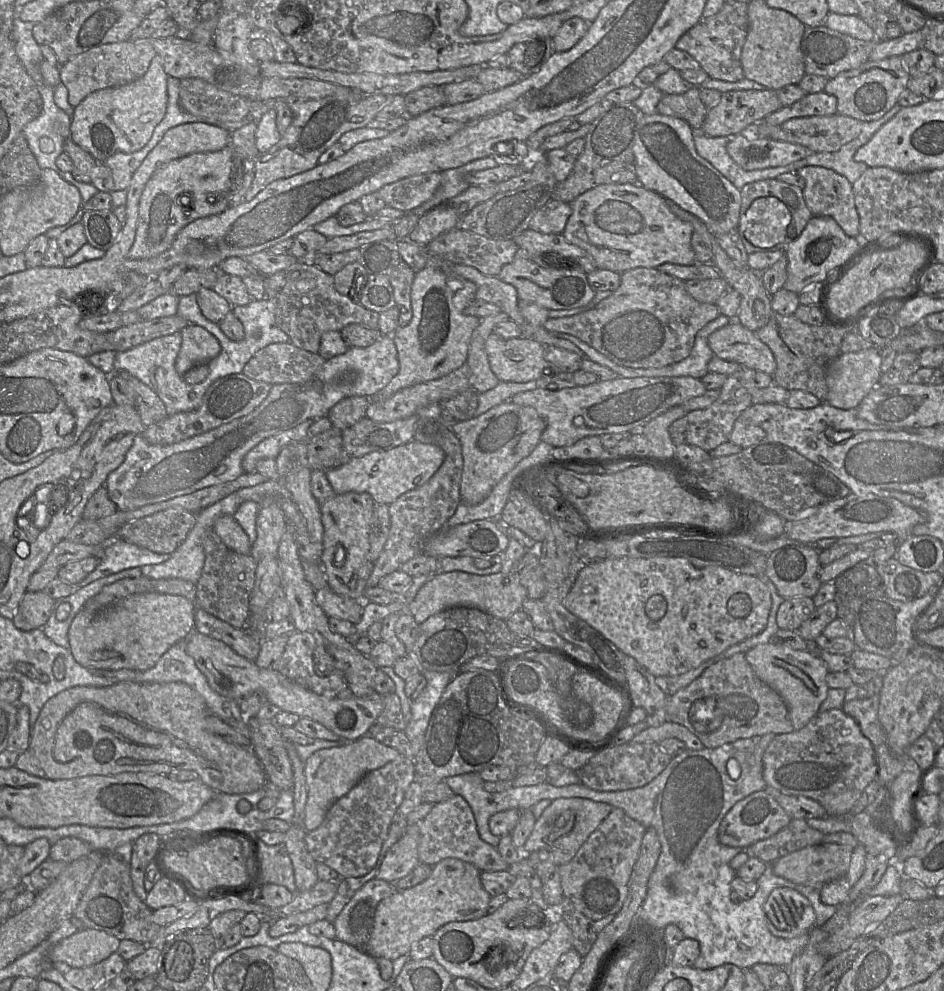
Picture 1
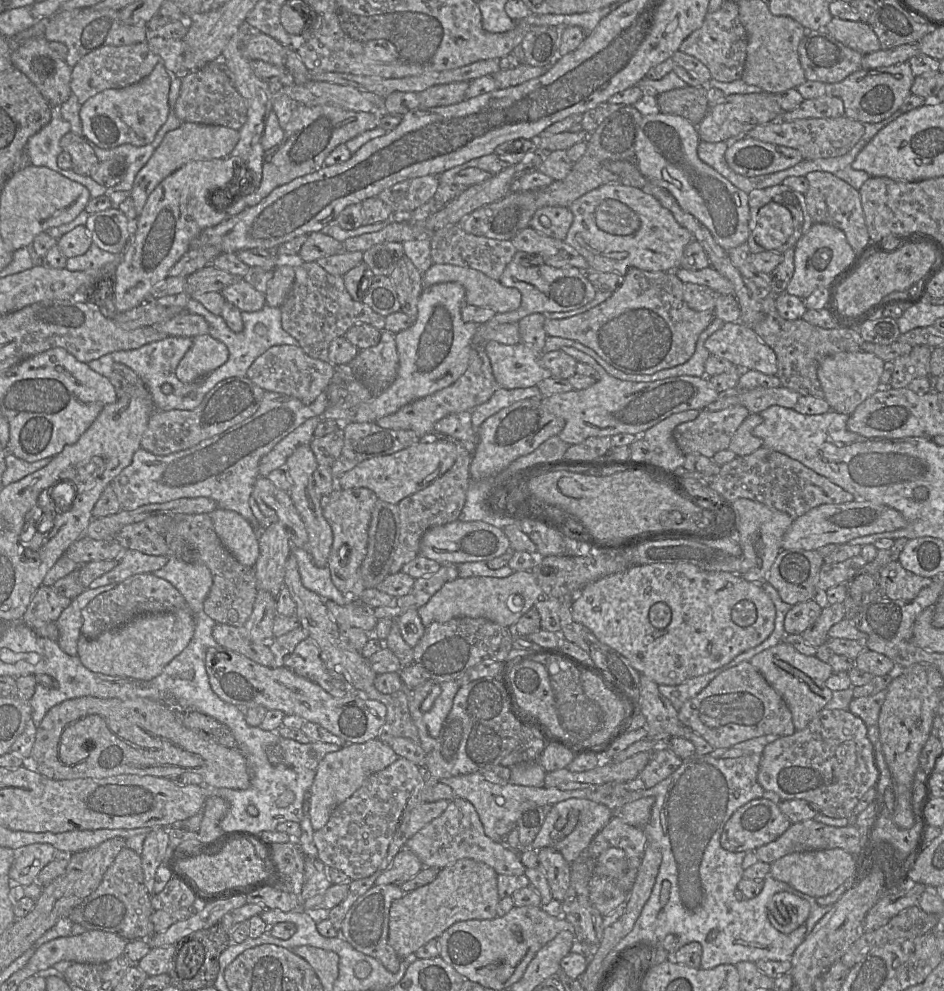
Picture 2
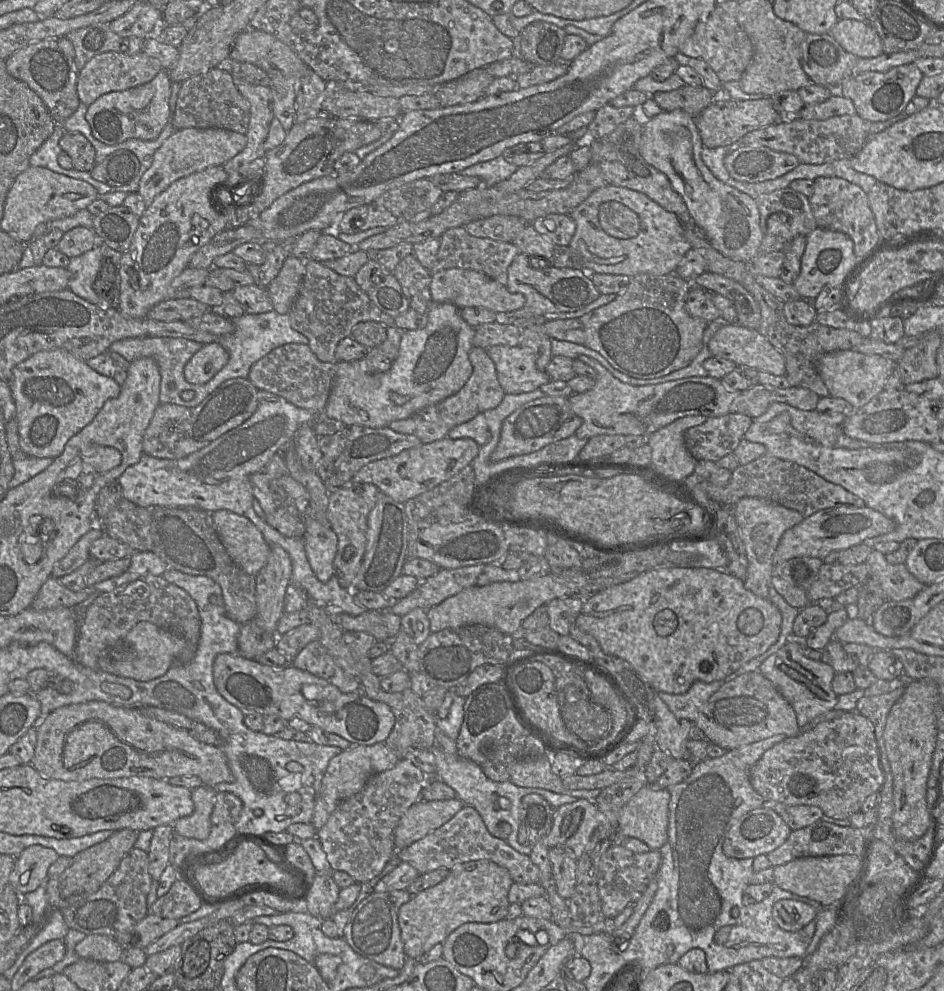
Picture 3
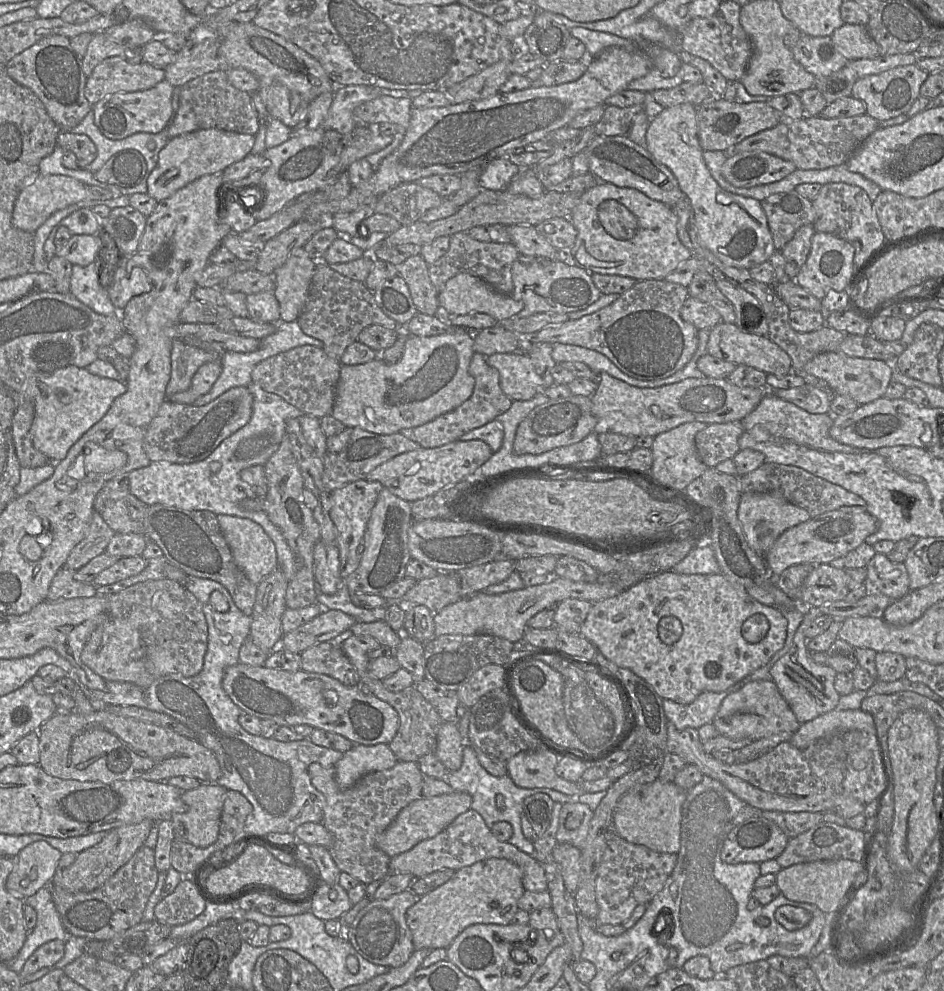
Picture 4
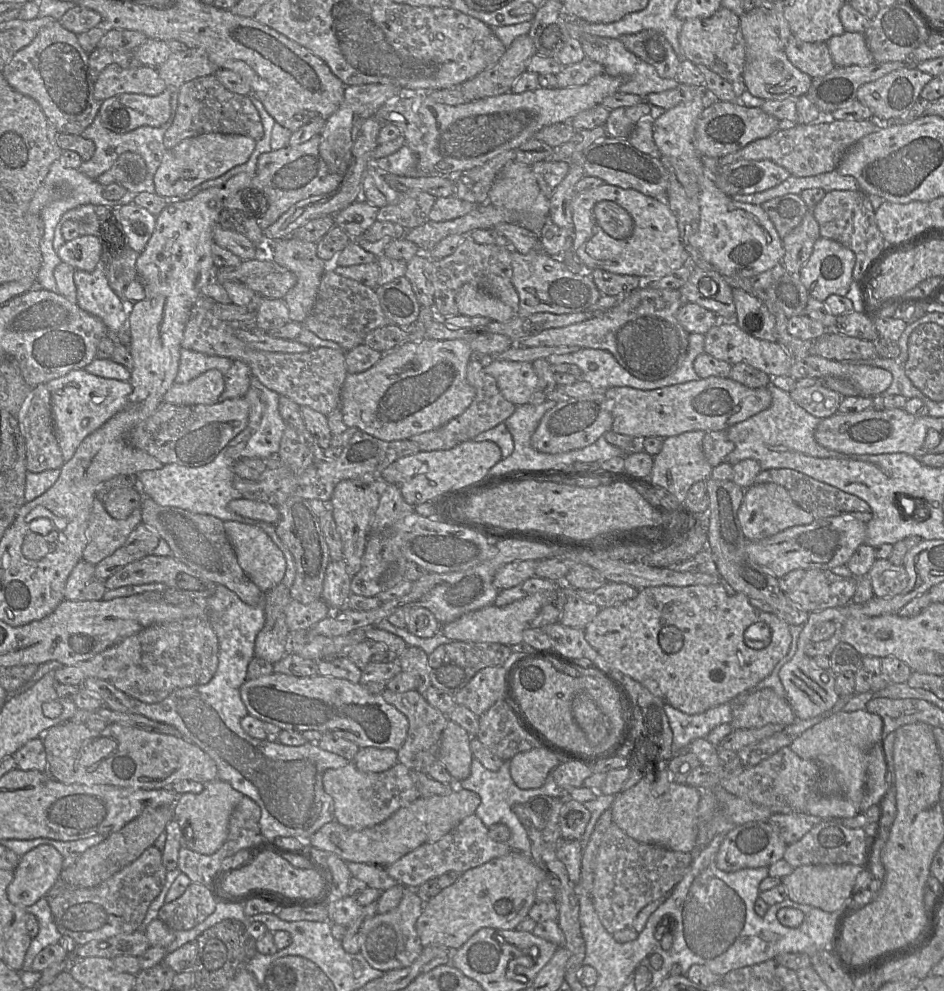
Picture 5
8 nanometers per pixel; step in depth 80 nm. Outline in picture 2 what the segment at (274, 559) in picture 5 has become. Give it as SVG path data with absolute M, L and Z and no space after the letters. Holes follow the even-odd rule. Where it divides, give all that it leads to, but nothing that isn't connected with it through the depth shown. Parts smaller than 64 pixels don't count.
M217 508L210 514L223 545L244 566L254 567L259 557L259 538L252 525L239 513Z

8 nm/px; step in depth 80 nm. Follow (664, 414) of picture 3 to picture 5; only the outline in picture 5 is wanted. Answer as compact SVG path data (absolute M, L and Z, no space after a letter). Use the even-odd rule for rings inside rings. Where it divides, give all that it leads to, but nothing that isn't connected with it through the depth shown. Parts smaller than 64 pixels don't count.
M708 377L650 391L611 387L604 395L613 416L611 431L635 437L667 438L703 430L727 430L770 407L768 387L752 389L730 378Z

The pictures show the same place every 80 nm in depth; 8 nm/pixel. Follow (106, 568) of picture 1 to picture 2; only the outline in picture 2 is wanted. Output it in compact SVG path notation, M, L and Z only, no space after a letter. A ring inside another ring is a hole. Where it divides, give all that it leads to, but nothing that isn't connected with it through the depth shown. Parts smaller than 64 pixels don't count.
M126 549L118 558L118 564L109 572L91 582L90 588L98 588L111 583L121 583L131 576L153 573L168 563L169 557L155 556L137 550Z

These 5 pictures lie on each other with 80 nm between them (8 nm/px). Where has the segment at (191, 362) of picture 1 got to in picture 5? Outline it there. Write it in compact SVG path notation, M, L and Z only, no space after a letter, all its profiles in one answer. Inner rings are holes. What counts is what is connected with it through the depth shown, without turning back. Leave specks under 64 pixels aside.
M211 369L187 383L174 383L164 395L163 402L175 405L211 405L219 401L224 388L224 375L219 370Z

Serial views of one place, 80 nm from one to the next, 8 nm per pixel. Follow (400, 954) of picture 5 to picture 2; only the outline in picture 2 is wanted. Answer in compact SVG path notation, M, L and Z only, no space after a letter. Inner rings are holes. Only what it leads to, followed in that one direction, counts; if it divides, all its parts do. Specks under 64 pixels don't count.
M373 885L359 897L347 912L339 936L346 940L355 950L377 959L386 970L397 973L402 959L388 943L389 909L393 901L406 894L396 885Z

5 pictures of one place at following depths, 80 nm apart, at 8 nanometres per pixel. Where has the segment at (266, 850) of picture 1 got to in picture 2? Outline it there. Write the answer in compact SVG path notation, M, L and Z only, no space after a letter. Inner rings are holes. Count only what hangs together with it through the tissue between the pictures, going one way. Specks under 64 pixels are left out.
M299 839L294 842L273 843L273 857L279 870L291 881L291 886L284 891L299 896L303 885L305 855L299 847Z

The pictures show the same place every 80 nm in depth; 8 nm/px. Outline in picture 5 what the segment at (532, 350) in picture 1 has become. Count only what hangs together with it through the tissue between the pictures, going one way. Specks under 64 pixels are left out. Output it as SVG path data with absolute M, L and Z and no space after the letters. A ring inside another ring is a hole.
M475 355L475 356L483 356L482 358L478 358L478 359L485 367L485 372L495 378L497 386L506 400L513 403L515 406L520 406L530 403L530 400L534 392L536 391L539 382L538 377L531 363L499 360L493 358L495 356L490 356L490 355Z

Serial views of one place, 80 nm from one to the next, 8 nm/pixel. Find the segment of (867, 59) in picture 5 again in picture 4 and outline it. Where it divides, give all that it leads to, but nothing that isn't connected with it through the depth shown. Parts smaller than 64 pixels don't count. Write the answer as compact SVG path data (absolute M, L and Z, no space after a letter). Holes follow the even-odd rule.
M844 23L830 37L838 52L849 61L881 56L879 47L870 36L867 26Z

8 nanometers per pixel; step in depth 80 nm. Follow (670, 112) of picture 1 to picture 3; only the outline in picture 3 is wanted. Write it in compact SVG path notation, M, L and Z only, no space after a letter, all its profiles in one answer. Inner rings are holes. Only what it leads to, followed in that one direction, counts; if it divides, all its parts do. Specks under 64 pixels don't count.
M684 85L676 90L656 92L652 96L662 111L682 110L696 118L712 103L713 92L702 86Z

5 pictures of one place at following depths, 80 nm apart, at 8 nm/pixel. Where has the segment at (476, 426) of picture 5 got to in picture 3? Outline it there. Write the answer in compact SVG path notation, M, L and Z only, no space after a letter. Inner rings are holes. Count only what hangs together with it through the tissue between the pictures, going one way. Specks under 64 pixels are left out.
M480 347L471 349L469 360L473 372L460 391L406 419L391 422L387 428L401 434L414 435L421 443L428 444L446 438L449 431L454 427L470 421L480 413L496 408L506 393L499 384L494 362L488 356L487 351Z

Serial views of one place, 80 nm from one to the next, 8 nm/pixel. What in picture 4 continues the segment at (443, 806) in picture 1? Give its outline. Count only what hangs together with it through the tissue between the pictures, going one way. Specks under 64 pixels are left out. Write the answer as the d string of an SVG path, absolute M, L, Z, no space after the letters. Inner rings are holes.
M472 808L460 814L436 836L423 840L412 849L392 857L389 862L389 872L410 874L414 878L420 878L442 869L459 870L489 858L503 858L518 865L523 872L522 883L526 891L547 890L548 883L542 864L511 843L499 841L491 833L481 815Z

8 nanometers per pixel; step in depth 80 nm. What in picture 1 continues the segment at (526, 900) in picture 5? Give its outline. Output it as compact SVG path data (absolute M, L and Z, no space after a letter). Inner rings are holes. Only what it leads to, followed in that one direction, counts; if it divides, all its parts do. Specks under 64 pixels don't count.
M445 858L432 867L430 876L422 883L405 890L396 890L392 895L380 901L377 906L365 953L373 958L386 958L394 961L409 954L414 943L435 932L449 922L480 919L489 912L492 897L486 892L480 880L481 871L474 865L455 858Z

